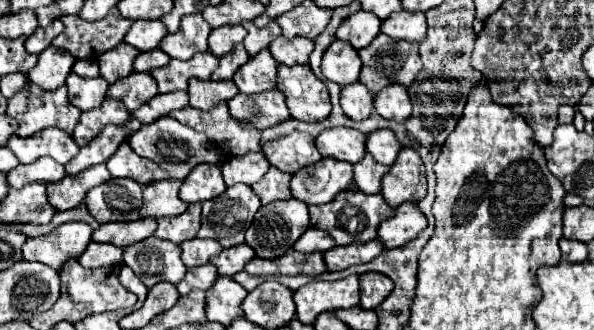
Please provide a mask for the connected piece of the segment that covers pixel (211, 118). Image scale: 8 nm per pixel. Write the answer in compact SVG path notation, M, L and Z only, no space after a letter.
M218 104L218 108L206 112L186 106L170 112L170 116L196 132L204 132L230 156L242 156L250 150L260 150L260 132L254 132L254 128L238 128L238 124L230 120L226 104Z

